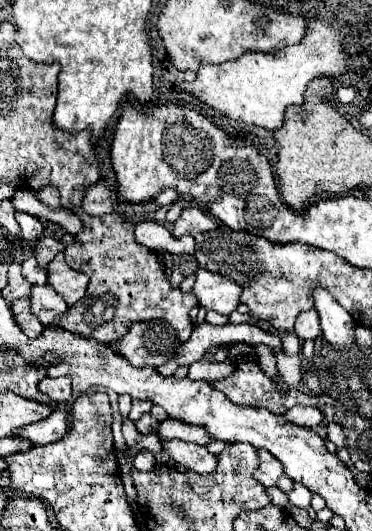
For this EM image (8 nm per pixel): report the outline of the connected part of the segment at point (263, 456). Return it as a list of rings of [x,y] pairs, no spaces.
[[[257,450],[259,454],[259,468],[255,470],[255,480],[259,480],[259,484],[263,484],[265,488],[271,488],[277,484],[279,476],[283,474],[283,468],[279,464],[279,460],[275,460],[267,450]]]

